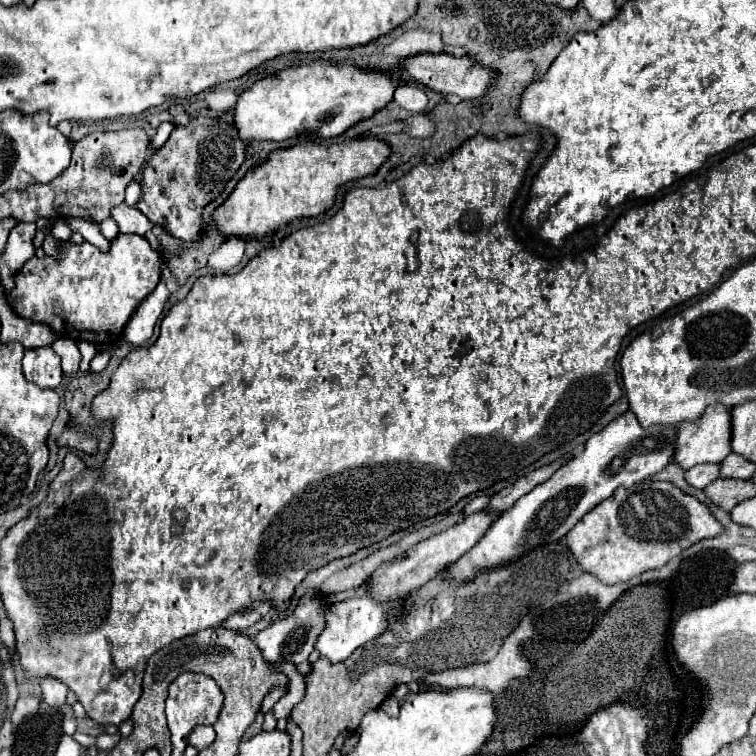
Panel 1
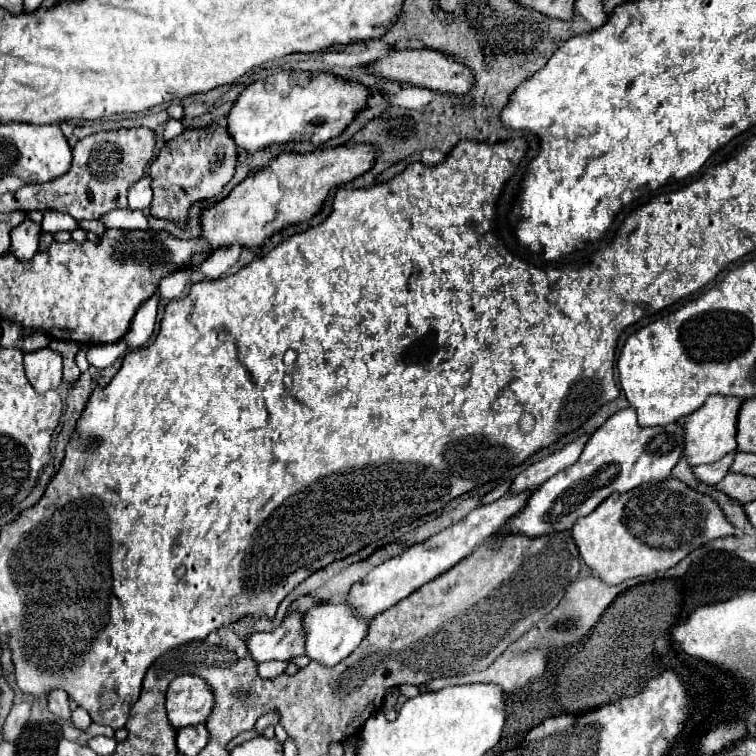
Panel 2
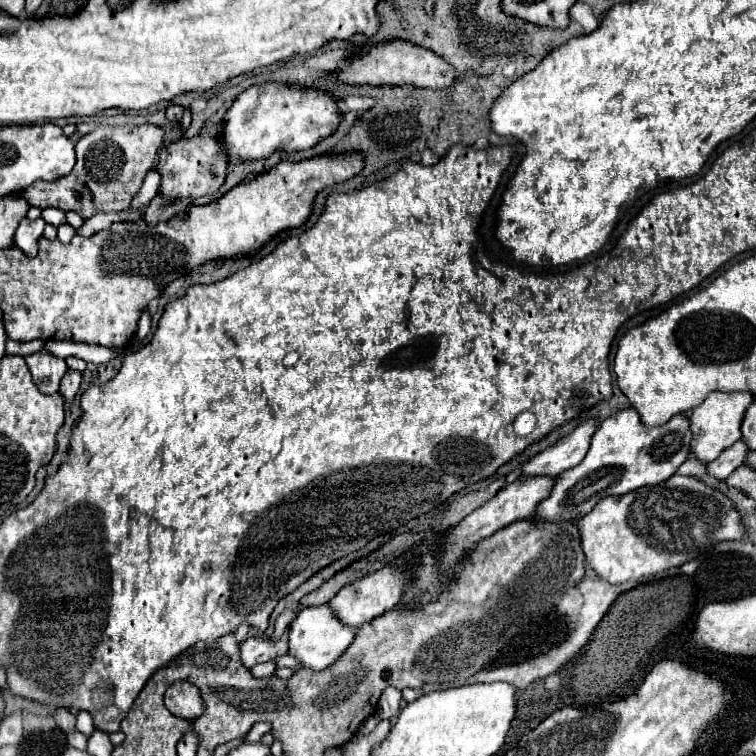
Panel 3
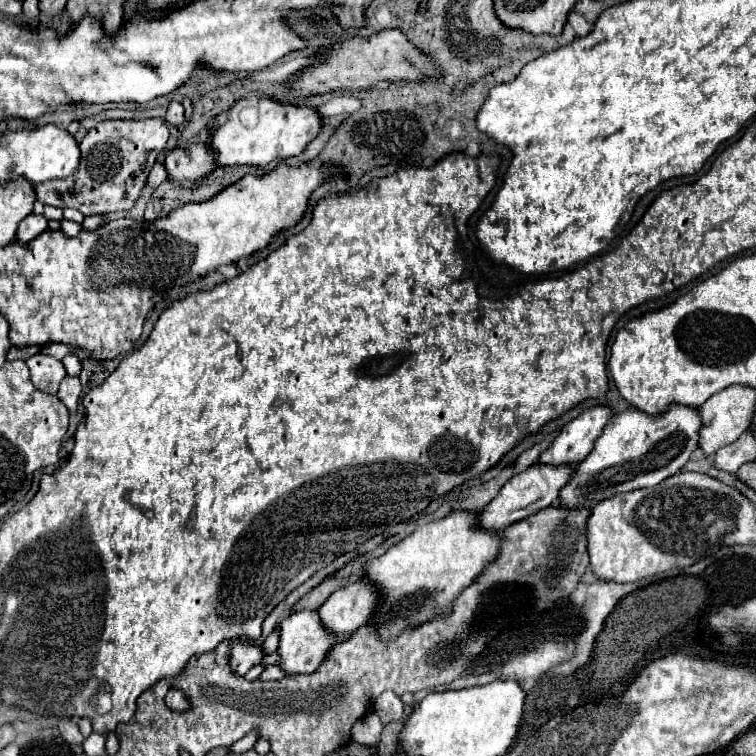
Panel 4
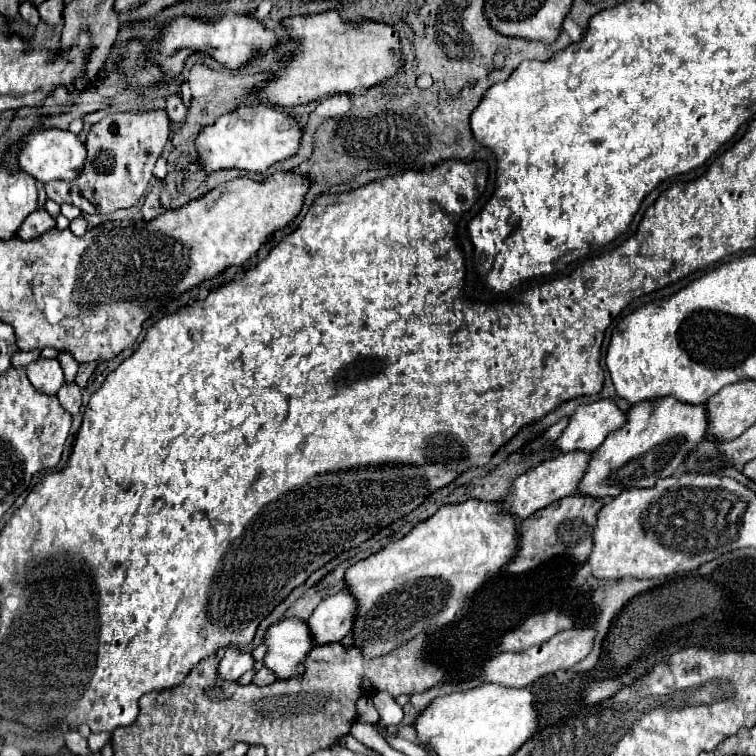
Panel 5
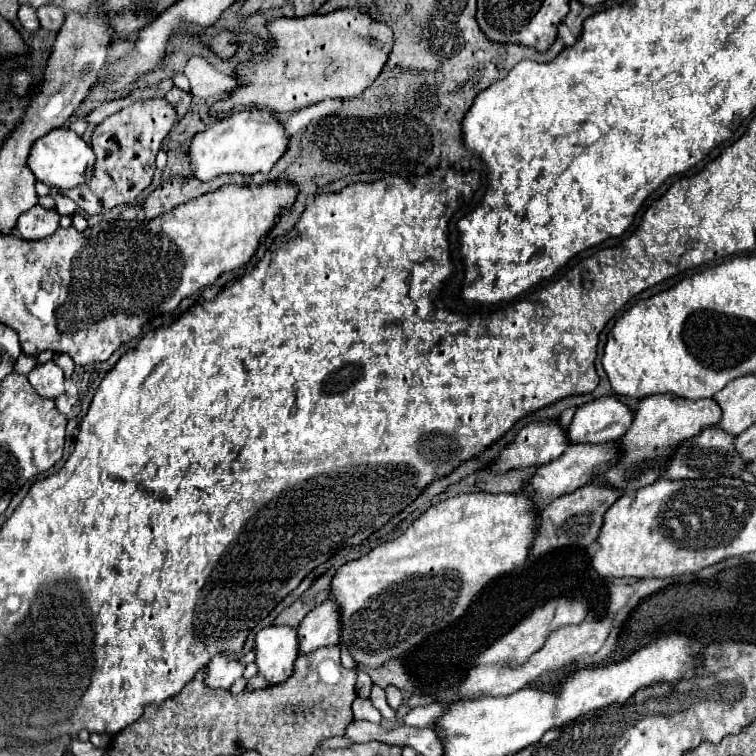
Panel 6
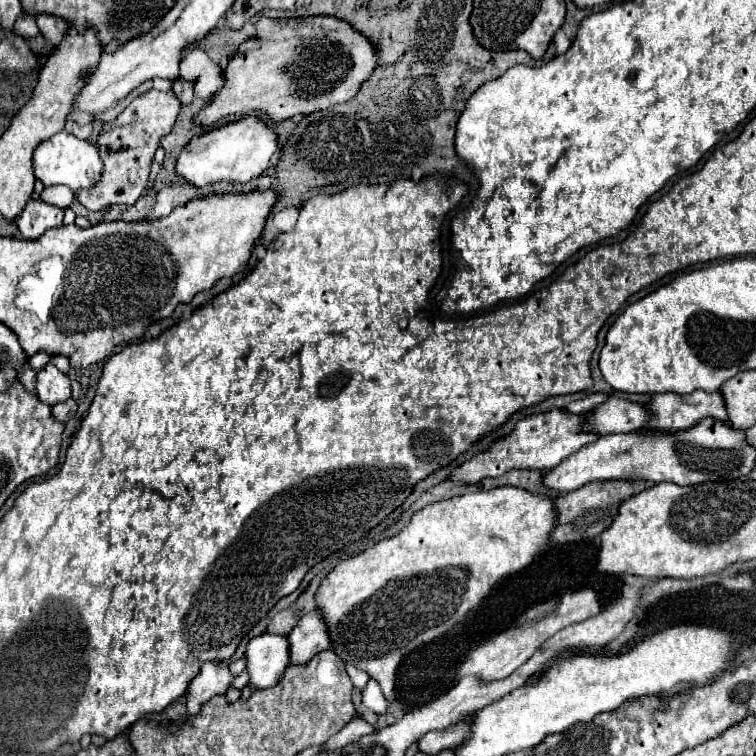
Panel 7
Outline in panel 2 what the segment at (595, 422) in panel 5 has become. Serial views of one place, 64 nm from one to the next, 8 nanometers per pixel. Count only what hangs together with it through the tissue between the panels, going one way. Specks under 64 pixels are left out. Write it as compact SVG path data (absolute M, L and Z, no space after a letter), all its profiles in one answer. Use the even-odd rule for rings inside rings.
M582 434L580 438L576 438L574 442L566 444L564 448L552 452L550 456L534 462L532 466L528 466L522 474L518 474L512 482L512 490L514 492L522 492L522 490L528 490L528 488L536 488L540 484L544 484L546 480L550 480L554 474L558 474L560 470L572 466L578 462L580 454L582 454L582 448L586 446L586 440L588 440L588 434Z

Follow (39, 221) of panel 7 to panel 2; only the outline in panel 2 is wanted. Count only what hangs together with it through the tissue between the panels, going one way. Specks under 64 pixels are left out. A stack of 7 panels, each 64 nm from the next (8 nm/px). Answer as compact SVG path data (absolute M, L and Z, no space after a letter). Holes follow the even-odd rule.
M26 218L20 226L14 228L12 236L12 246L10 252L14 256L18 256L20 260L30 260L36 252L38 252L38 244L40 244L40 232L42 226L32 222L30 218Z

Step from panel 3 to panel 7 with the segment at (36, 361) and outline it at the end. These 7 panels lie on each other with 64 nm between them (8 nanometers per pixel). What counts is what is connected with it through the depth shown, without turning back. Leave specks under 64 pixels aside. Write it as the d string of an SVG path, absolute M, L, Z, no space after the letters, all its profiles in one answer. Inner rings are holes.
M46 364L38 372L36 382L38 382L38 386L36 386L38 388L38 398L48 406L64 402L72 396L72 386L70 386L68 376L62 374L60 370L56 370L52 364Z

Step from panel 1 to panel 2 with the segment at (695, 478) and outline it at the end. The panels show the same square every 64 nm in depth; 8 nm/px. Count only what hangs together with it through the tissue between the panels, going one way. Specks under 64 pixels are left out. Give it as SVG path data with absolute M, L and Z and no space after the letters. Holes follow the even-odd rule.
M728 452L722 460L718 460L714 464L694 466L694 474L698 480L702 480L706 484L718 484L730 472L730 460L734 460L734 452Z

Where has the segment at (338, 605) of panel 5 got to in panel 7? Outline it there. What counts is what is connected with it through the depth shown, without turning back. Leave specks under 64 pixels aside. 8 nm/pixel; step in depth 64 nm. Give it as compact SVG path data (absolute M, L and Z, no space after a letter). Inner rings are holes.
M310 612L298 620L288 634L288 656L292 664L306 664L312 656L330 648L326 624L318 612Z

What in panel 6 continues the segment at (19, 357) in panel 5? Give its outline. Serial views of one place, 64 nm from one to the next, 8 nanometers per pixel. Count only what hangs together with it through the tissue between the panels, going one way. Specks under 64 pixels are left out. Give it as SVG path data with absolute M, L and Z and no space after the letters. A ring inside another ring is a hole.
M22 354L22 356L16 360L16 370L14 370L14 372L18 372L20 376L28 376L28 374L34 370L34 366L36 366L36 356L26 356L26 354Z

